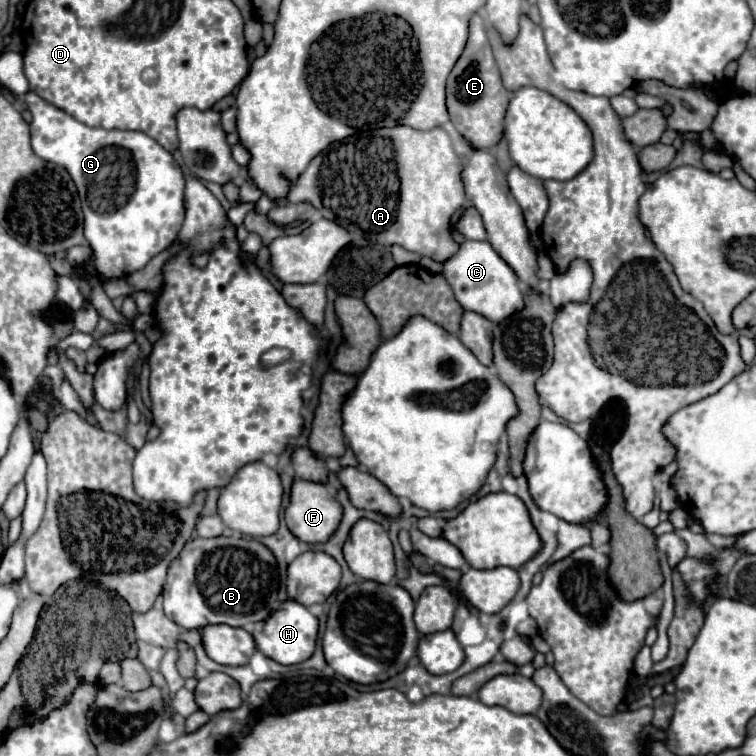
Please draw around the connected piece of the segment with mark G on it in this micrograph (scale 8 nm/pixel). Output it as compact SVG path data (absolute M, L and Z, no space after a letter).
M26 94L28 110L32 112L32 150L54 164L68 168L82 202L84 212L84 236L94 250L94 268L102 278L126 278L128 274L144 268L156 254L164 252L178 236L184 222L184 172L172 154L156 140L144 132L128 130L104 130L92 128L76 118L68 116L64 110L54 108L52 104L40 100L38 94Z

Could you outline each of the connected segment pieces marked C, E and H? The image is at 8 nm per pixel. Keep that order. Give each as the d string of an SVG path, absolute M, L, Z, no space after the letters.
M466 240L460 244L460 252L444 264L444 278L452 286L454 296L464 310L478 312L492 322L502 322L524 308L524 294L518 286L516 274L508 268L508 264L504 264L488 242Z
M476 14L470 20L470 38L468 44L454 64L448 82L446 82L446 108L454 128L460 136L476 150L490 150L502 140L504 130L504 116L508 110L510 96L504 94L504 86L500 80L500 70L496 66L492 48L486 36L486 24Z
M286 600L272 616L254 626L254 640L262 654L280 662L280 664L300 664L314 654L318 636L318 618L300 602Z

